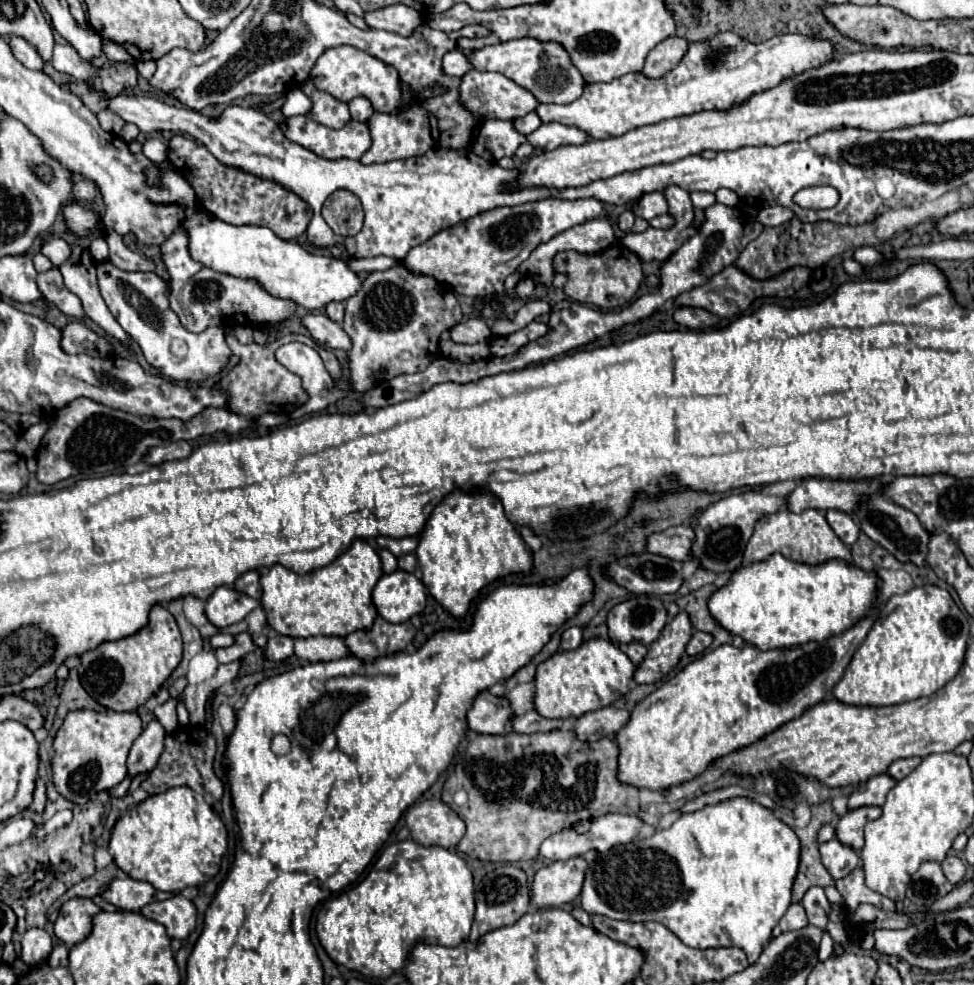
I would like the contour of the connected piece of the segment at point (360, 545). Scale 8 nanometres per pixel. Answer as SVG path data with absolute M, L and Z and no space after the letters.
M355 539L333 563L305 577L283 565L273 565L265 575L261 575L261 607L265 609L269 627L279 635L293 639L317 635L345 637L359 627L371 627L375 621L377 609L371 601L371 591L381 575L383 571L377 551L367 541Z

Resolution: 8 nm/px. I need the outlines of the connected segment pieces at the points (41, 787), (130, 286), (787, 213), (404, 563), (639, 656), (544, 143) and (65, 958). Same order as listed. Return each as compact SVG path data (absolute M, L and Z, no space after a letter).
M38 778L33 793L33 801L29 806L29 809L32 811L37 811L37 813L41 813L41 811L44 811L46 802L47 802L46 786L43 783L43 781L40 778Z
M97 263L97 277L101 295L115 315L119 325L131 335L131 339L143 349L145 359L165 377L173 381L199 383L215 377L227 369L231 349L225 343L221 327L207 327L201 333L187 331L177 313L169 305L171 285L155 273L127 273L115 265Z
M777 205L777 207L765 207L765 209L761 209L759 215L757 215L757 221L763 223L763 225L775 227L775 225L783 225L783 223L791 221L793 217L795 217L795 213L789 207Z
M415 553L401 555L401 557L397 557L397 561L399 561L399 569L401 571L407 571L407 573L415 573L417 571L417 557L415 557Z
M627 643L627 645L623 645L623 651L627 653L627 657L629 657L635 665L639 665L639 663L643 661L645 653L647 653L647 647L641 645L641 643Z
M543 123L537 131L527 137L527 141L535 147L535 151L553 151L563 145L585 145L589 141L589 135L579 127Z
M57 943L51 957L47 959L51 967L67 967L69 965L69 949L63 943Z

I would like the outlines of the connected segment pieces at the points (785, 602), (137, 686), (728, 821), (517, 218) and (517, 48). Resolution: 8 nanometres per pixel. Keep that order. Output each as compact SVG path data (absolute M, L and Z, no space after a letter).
M777 553L767 561L753 563L733 573L729 583L711 595L707 607L711 617L725 631L729 631L731 635L739 635L745 643L751 643L763 651L779 649L779 647L795 647L809 641L823 641L831 635L843 633L855 621L867 615L867 611L875 601L877 581L879 577L875 573L865 573L857 567L847 567L843 561L829 561L811 567L811 565L795 563Z
M153 605L149 623L135 635L119 641L107 641L81 655L79 677L85 691L103 707L113 711L135 711L143 705L171 675L181 661L181 633L175 617L163 605Z
M733 797L727 801L715 803L715 805L705 805L701 811L695 811L695 813L683 813L669 829L657 831L655 835L651 835L647 839L635 841L635 843L625 843L625 845L613 847L607 853L601 853L597 857L597 861L593 861L593 867L585 875L585 883L583 883L583 891L581 891L581 907L589 915L605 915L611 919L621 919L621 921L657 921L657 923L663 923L687 947L695 947L695 949L741 947L747 953L749 963L755 965L765 943L771 937L773 927L783 917L787 907L791 905L791 893L793 893L793 883L795 883L795 877L799 871L799 861L801 861L801 841L787 823L783 823L771 809L763 807L761 803L757 803L753 799Z
M547 197L539 201L529 201L515 207L497 207L479 213L473 219L461 221L455 227L435 233L425 243L413 247L403 265L421 275L431 275L439 283L449 283L459 295L469 297L489 297L505 293L505 279L517 271L517 267L531 255L539 243L547 243L561 231L567 231L587 219L603 215L603 203L599 199L559 199Z
M531 37L513 39L507 43L499 43L499 45L491 45L491 47L473 51L469 55L469 59L471 59L473 67L479 71L499 71L499 73L507 75L509 79L513 79L515 83L519 83L521 87L527 87L541 103L567 105L567 103L573 103L575 99L579 99L579 95L585 89L585 81L579 75L577 67L573 65L567 49L555 41L541 43Z

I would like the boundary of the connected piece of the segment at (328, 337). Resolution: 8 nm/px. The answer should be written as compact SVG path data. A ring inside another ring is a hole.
M307 313L303 319L303 325L307 327L307 331L311 333L311 337L323 345L325 349L343 349L349 351L351 341L347 339L345 331L341 329L341 325L337 325L335 321L331 321L325 313Z

